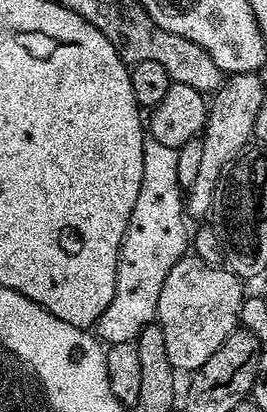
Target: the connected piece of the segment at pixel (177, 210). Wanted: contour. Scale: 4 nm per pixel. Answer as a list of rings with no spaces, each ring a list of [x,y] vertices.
[[[146,137],[143,148],[143,184],[139,184],[139,197],[131,220],[121,236],[119,260],[115,272],[115,296],[111,304],[99,316],[95,324],[95,334],[102,343],[114,346],[132,342],[145,326],[154,325],[159,304],[159,292],[163,292],[163,280],[167,272],[175,268],[181,258],[186,257],[191,234],[185,231],[187,215],[185,200],[179,184],[179,156],[175,148],[159,144],[159,140]]]

